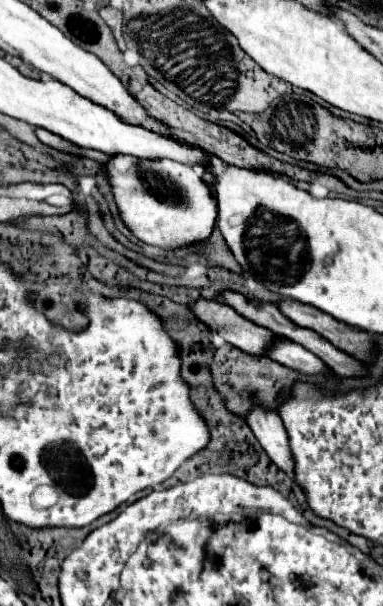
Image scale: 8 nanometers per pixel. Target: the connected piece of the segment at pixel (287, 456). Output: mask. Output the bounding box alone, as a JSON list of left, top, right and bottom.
[247,408,295,482]

